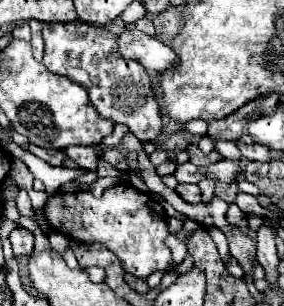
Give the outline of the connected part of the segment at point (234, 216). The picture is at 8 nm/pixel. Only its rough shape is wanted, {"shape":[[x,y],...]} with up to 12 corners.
{"shape":[[229,204],[227,224],[243,236],[249,234],[247,218],[237,204]]}

